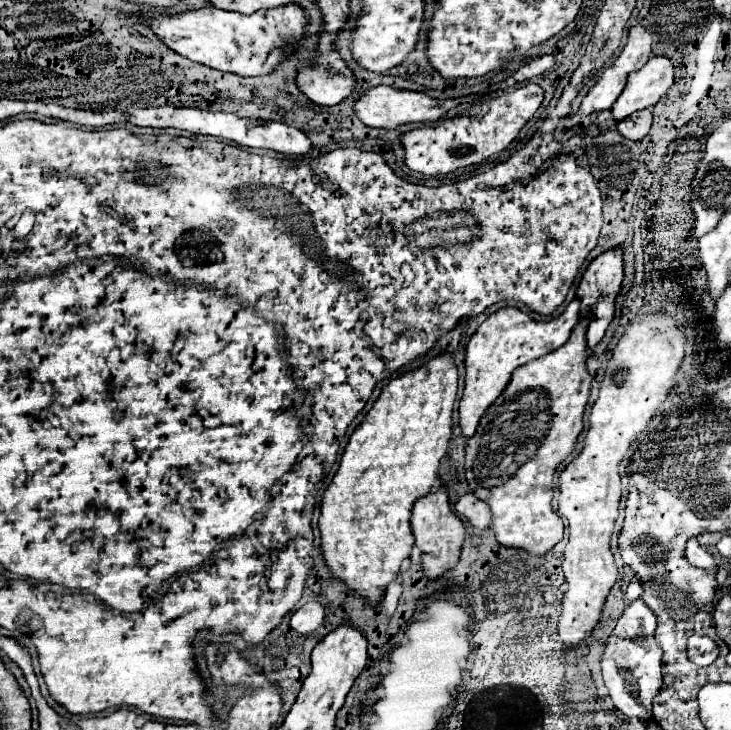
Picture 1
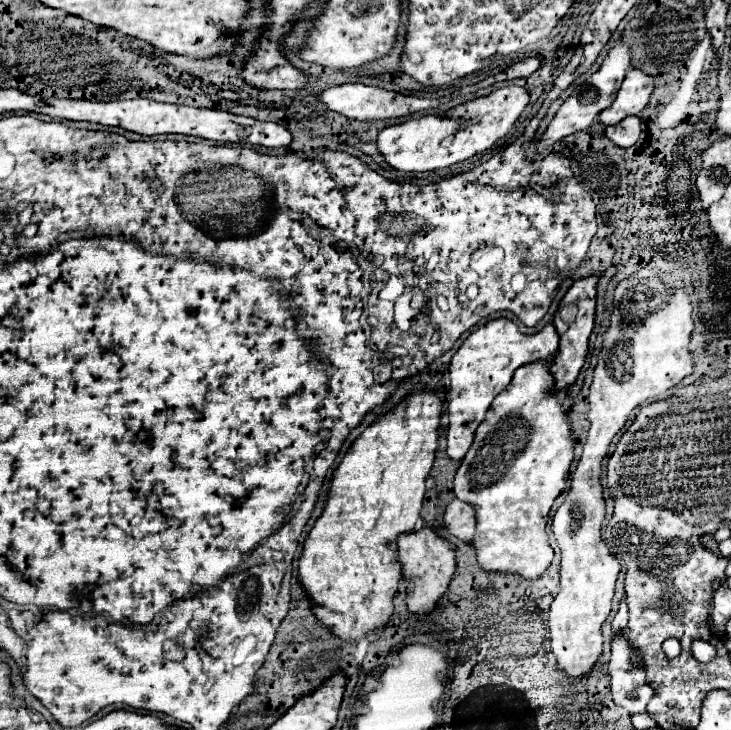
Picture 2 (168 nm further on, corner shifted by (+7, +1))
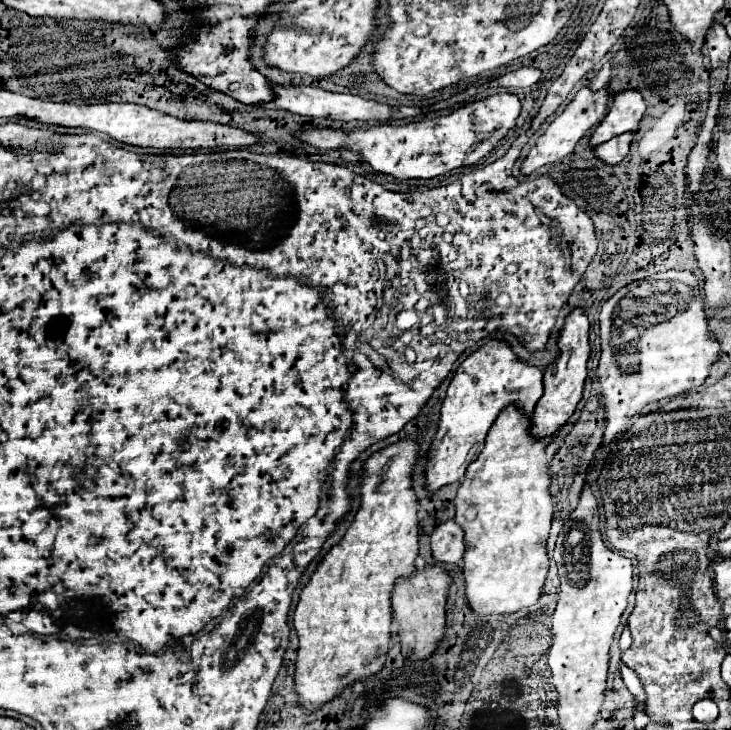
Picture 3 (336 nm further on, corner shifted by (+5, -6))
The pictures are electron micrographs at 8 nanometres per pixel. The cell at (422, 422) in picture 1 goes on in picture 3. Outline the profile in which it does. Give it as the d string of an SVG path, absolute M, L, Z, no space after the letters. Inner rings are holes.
M398 441L388 445L364 461L360 489L360 507L346 529L344 537L330 547L320 559L316 571L300 593L294 611L294 627L298 631L300 647L296 659L296 693L304 709L314 711L326 701L342 693L348 683L364 679L382 669L392 641L392 589L396 577L414 573L414 559L418 555L418 497L412 489L412 471L418 463L418 443Z

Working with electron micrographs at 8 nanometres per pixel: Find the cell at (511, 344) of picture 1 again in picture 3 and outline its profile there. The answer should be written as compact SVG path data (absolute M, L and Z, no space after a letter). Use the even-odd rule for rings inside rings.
M490 339L458 365L442 403L438 433L432 441L430 459L426 465L430 491L464 477L466 467L482 451L488 429L506 405L514 403L528 415L534 411L536 401L542 397L542 373L542 367L534 367L518 359L512 347L500 339Z

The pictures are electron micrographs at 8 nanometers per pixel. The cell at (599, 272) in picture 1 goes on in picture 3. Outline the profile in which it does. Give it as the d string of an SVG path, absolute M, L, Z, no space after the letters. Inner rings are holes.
M582 307L572 309L566 319L564 327L558 337L558 359L552 367L552 363L544 371L544 395L536 403L534 415L532 415L532 435L536 439L550 437L558 431L560 425L564 425L570 415L574 413L578 401L582 399L582 387L586 381L586 361L590 357L590 345L588 345L588 317Z

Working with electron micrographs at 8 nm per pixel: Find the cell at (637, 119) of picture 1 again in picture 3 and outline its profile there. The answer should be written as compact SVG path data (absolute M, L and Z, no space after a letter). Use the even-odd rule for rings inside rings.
M622 133L622 135L618 135L618 137L614 137L614 139L606 141L606 143L600 143L594 149L596 151L596 157L602 159L604 163L610 163L610 165L620 163L626 157L628 149L630 149L632 137L634 137L632 133Z

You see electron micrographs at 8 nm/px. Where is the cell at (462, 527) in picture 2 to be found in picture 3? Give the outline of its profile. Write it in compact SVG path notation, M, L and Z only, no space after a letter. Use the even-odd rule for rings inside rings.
M454 521L440 523L432 533L432 555L440 563L456 565L464 557L464 529Z

